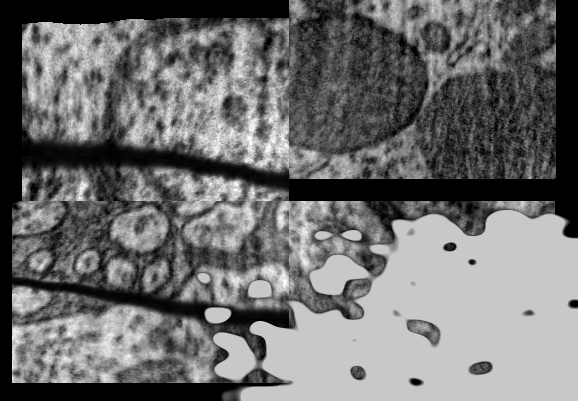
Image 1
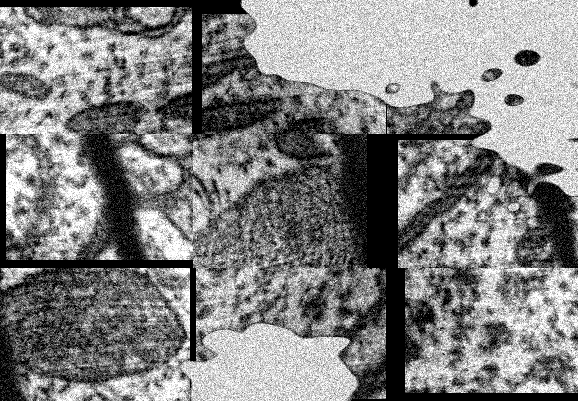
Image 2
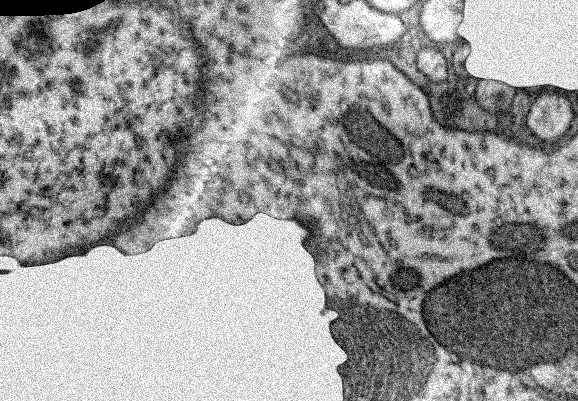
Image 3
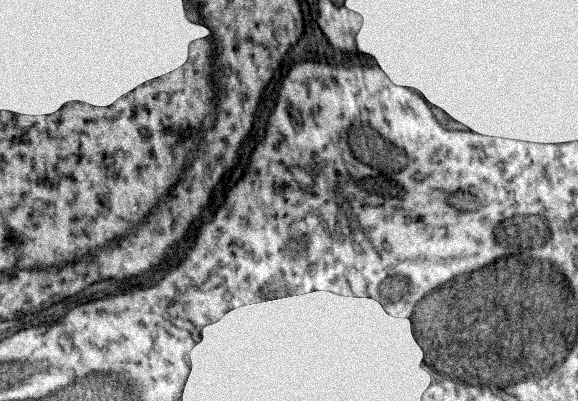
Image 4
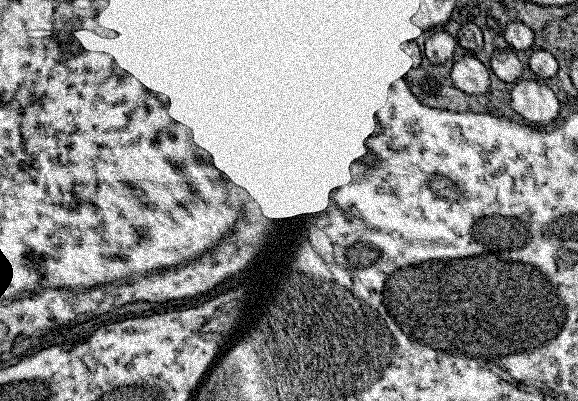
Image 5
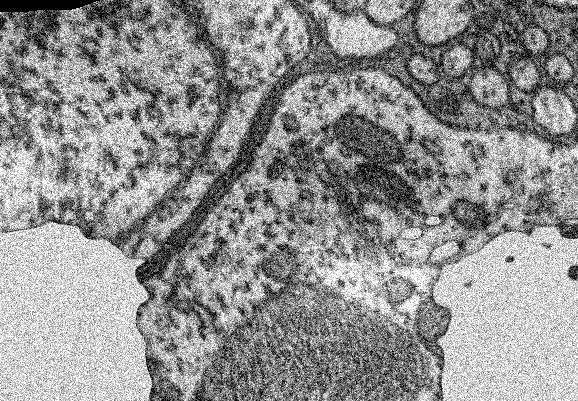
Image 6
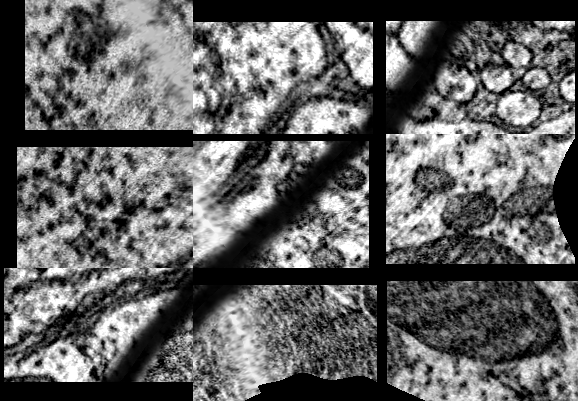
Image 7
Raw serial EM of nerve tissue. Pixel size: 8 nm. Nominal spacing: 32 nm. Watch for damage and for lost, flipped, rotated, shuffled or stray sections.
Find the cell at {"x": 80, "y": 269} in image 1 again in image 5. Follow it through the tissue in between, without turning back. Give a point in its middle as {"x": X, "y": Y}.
{"x": 471, "y": 38}

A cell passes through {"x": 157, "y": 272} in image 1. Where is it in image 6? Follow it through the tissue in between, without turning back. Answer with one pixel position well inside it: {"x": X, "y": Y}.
{"x": 421, "y": 67}

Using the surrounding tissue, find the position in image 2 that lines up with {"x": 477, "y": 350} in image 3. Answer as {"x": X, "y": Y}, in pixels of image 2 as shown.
{"x": 46, "y": 359}

